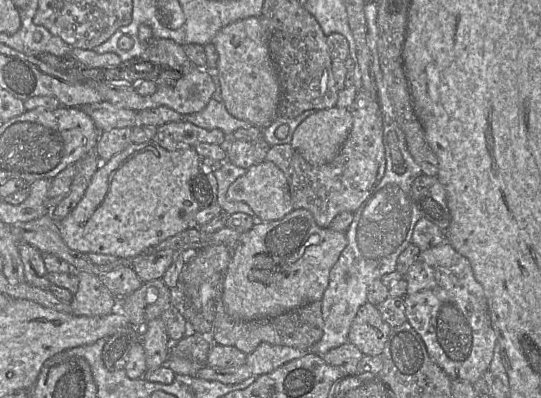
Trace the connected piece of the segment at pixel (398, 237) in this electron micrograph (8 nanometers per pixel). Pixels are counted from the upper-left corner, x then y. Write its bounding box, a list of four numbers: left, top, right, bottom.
[309,123,423,356]

